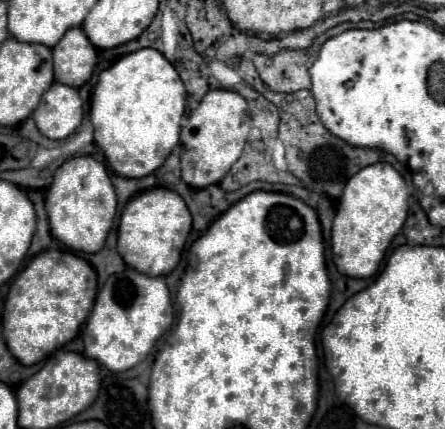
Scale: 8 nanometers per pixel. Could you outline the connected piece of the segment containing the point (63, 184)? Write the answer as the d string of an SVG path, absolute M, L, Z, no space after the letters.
M92 156L68 158L54 172L54 182L46 194L46 212L54 238L72 250L88 254L98 252L104 246L116 216L116 192L104 164L96 162Z

